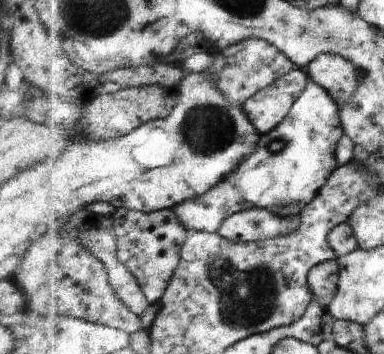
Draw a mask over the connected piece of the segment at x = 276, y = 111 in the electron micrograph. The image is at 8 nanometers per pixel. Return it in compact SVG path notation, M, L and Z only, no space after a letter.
M308 69L293 70L245 103L246 113L261 135L274 131L289 116L310 81Z

